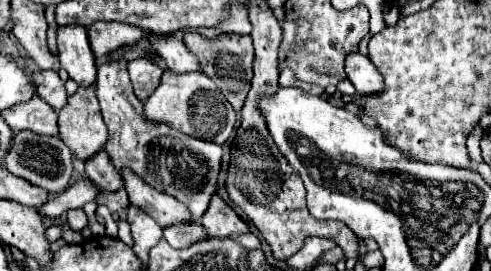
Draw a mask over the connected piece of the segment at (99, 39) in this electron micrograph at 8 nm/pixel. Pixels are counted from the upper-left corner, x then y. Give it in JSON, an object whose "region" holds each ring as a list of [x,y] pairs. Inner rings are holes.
{"region":[[[96,21],[88,29],[88,39],[94,57],[104,57],[120,47],[134,45],[142,39],[142,35],[144,31],[140,27],[132,27],[128,23],[116,23],[116,21]]]}

